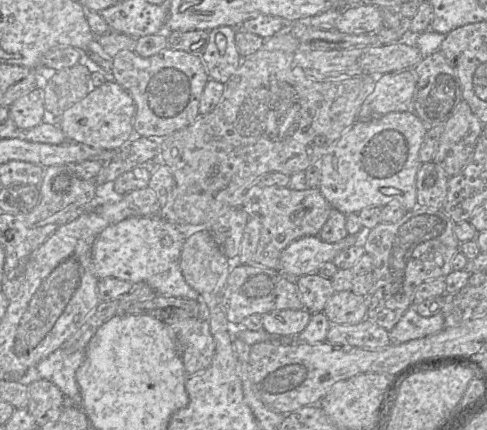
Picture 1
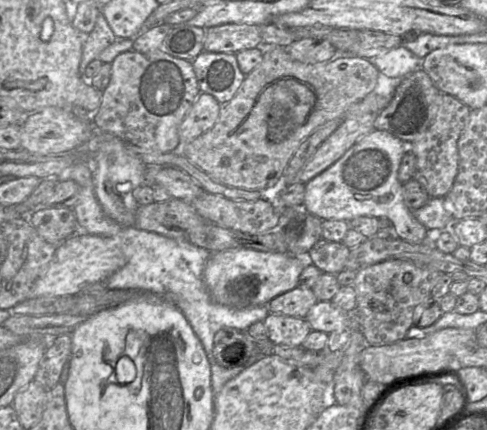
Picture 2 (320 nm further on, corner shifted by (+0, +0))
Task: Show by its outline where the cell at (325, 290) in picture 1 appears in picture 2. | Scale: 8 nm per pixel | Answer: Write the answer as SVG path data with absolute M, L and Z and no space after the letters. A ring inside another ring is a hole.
M299 286L273 298L268 304L269 313L305 318L318 302L312 289Z

